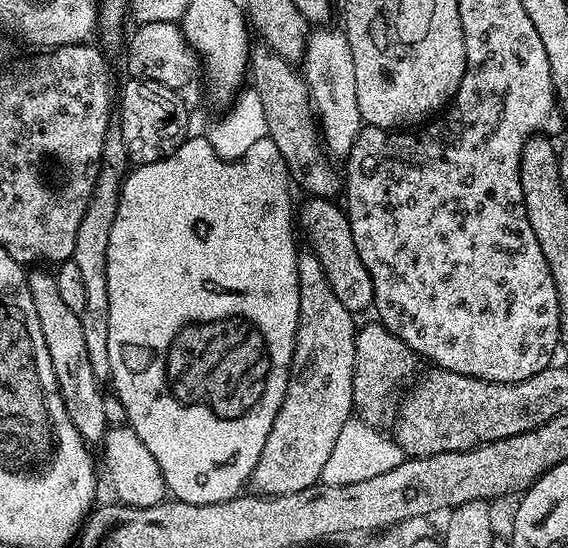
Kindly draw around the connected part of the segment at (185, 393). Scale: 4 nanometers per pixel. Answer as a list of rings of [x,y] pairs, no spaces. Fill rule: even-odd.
[[[204,135],[192,137],[189,141],[188,138],[181,140],[180,144],[176,146],[176,151],[168,154],[163,161],[135,166],[120,185],[114,225],[110,227],[110,245],[106,247],[106,287],[110,291],[110,347],[108,348],[110,371],[112,372],[110,385],[118,399],[121,400],[122,407],[125,408],[127,424],[137,433],[138,439],[146,445],[147,450],[154,455],[155,462],[161,468],[167,492],[177,501],[205,505],[206,503],[222,503],[241,496],[243,489],[240,488],[249,484],[254,467],[262,455],[262,447],[266,447],[266,435],[270,435],[270,427],[274,427],[274,419],[282,407],[282,399],[286,395],[288,386],[288,376],[292,370],[292,356],[298,331],[298,248],[296,249],[296,237],[292,234],[294,205],[292,209],[292,193],[288,190],[288,185],[290,186],[290,178],[282,151],[278,151],[278,147],[268,136],[258,139],[258,143],[254,143],[254,147],[250,147],[250,151],[246,151],[246,155],[242,155],[234,161],[225,161],[223,157],[217,155],[212,144],[208,142],[207,136]]]

